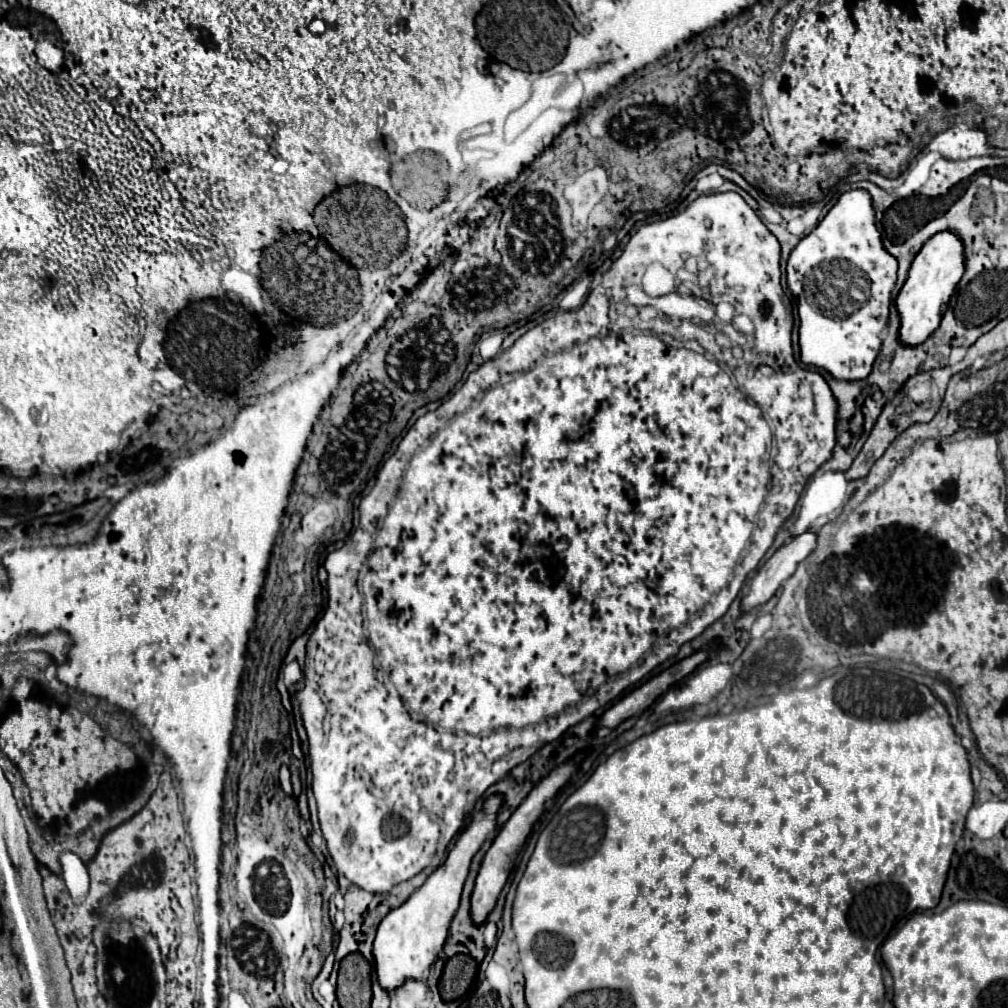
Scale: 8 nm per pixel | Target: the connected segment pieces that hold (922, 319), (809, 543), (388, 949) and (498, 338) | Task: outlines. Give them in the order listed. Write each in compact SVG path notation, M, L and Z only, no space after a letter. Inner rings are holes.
M940 231L924 243L924 247L916 255L916 259L908 271L908 279L906 279L900 295L896 299L896 307L902 317L902 325L900 325L902 343L906 343L906 345L922 343L938 329L940 319L948 307L948 301L950 301L956 285L960 283L964 271L966 271L964 243L956 233Z
M804 531L794 537L792 543L782 545L752 579L752 591L742 599L742 609L750 611L766 603L776 589L794 575L796 567L816 549L816 541L818 535L814 531Z
M500 795L490 797L484 803L484 817L480 821L472 821L468 829L460 835L456 847L450 851L448 859L426 879L422 887L418 887L400 907L392 909L378 925L376 939L372 943L372 957L374 957L374 971L376 981L382 991L386 991L390 997L396 989L400 989L406 981L424 981L430 967L436 963L438 953L444 947L444 941L448 937L448 925L456 915L462 885L466 881L470 861L474 853L482 847L484 839L494 831L496 827L496 813L502 799Z
M496 330L492 335L484 337L484 339L480 341L480 355L482 355L484 359L492 359L492 357L500 351L502 341L504 341L504 336L504 330Z

